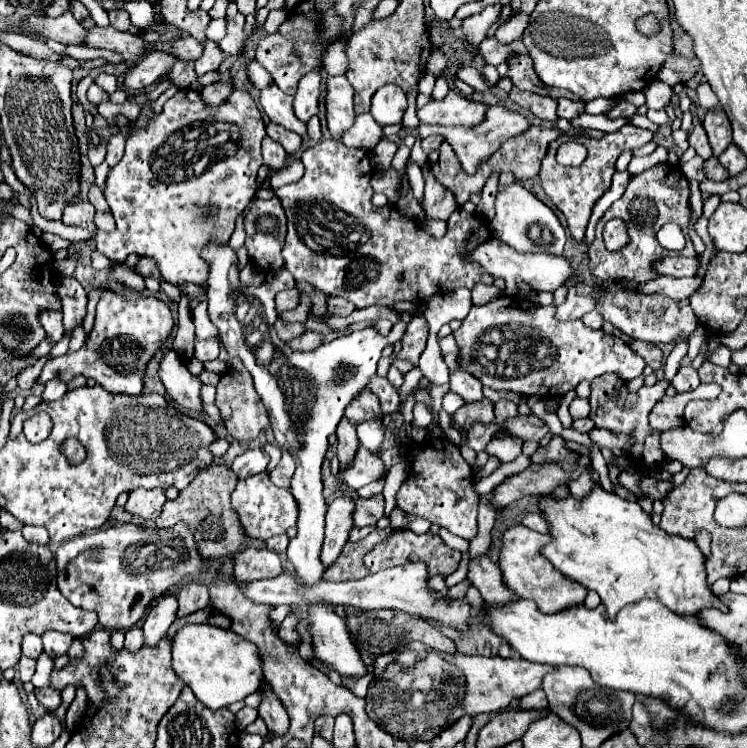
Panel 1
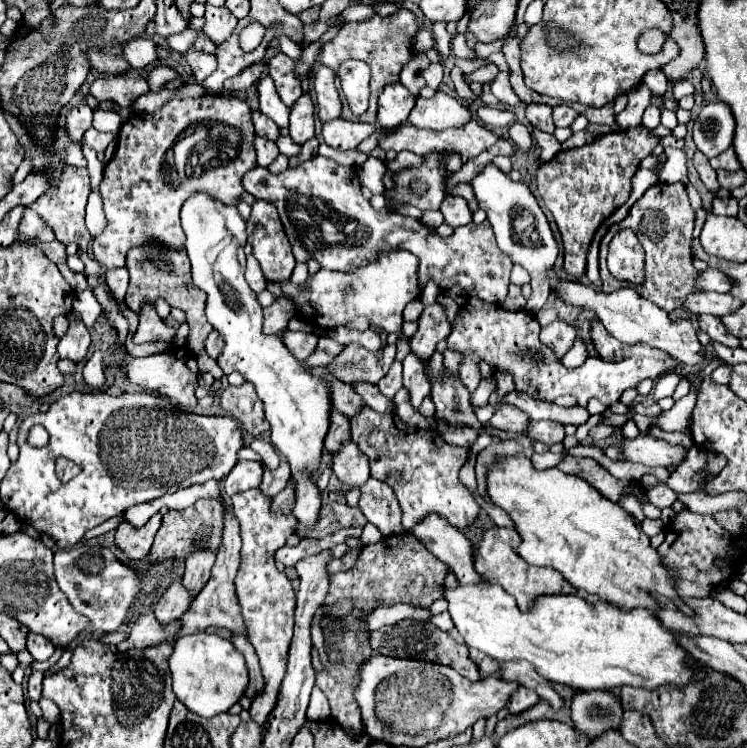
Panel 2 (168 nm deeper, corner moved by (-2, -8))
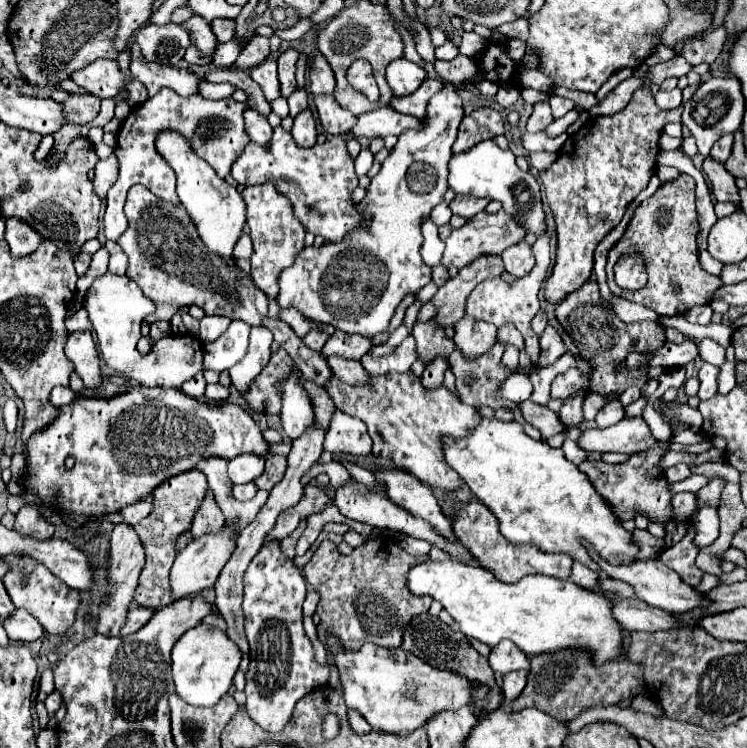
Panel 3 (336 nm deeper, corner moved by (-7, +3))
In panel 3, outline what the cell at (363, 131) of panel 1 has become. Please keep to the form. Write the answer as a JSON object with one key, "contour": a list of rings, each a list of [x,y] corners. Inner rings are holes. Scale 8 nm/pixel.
{"contour":[[[315,96],[313,102],[317,106],[317,114],[325,134],[329,136],[347,134],[355,124],[355,116],[345,108],[341,108],[333,96]]]}

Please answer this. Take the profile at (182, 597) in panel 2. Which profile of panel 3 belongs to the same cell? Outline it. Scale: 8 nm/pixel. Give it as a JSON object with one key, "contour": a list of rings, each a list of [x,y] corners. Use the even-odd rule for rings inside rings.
{"contour":[[[221,528],[221,532],[213,532],[207,534],[203,538],[195,538],[191,540],[181,554],[177,556],[173,568],[171,568],[171,590],[173,596],[183,598],[189,596],[193,592],[199,592],[203,588],[213,588],[219,572],[223,570],[223,564],[227,564],[227,560],[231,558],[231,552],[235,550],[235,540],[231,540],[231,532],[229,528]]]}

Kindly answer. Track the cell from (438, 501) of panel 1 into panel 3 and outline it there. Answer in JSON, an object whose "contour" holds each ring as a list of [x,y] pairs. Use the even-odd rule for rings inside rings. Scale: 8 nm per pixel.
{"contour":[[[409,370],[403,374],[389,372],[383,376],[371,376],[367,386],[351,386],[331,378],[331,384],[325,384],[325,388],[339,410],[367,424],[375,456],[393,460],[397,468],[445,492],[457,490],[463,484],[455,470],[445,462],[439,436],[467,436],[479,424],[479,412],[457,400],[445,384],[435,390],[427,390],[423,388],[421,378]]]}

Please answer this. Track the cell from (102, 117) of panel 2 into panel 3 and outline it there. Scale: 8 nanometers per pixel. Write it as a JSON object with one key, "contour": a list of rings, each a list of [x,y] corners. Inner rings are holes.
{"contour":[[[69,92],[67,100],[61,102],[65,108],[67,124],[73,124],[73,126],[89,124],[99,114],[100,102],[99,98],[89,96],[89,94]]]}

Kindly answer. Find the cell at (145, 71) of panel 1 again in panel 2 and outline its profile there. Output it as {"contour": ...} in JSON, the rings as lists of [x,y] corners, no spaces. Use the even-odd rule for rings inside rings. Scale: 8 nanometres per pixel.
{"contour":[[[112,75],[112,77],[98,77],[90,85],[90,93],[104,101],[112,99],[120,107],[130,107],[134,99],[148,93],[148,81],[144,77],[124,77],[124,75]]]}

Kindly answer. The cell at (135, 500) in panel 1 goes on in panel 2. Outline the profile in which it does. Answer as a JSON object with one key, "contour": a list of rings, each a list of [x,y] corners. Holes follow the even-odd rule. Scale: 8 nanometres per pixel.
{"contour":[[[156,513],[148,519],[146,525],[134,527],[128,521],[122,521],[116,527],[116,545],[126,551],[128,559],[144,559],[144,555],[150,551],[154,543],[154,535],[162,523],[162,515]]]}

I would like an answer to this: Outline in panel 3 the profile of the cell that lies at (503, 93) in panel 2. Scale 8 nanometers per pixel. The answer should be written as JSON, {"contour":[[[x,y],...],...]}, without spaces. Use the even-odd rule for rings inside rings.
{"contour":[[[523,88],[521,90],[521,98],[527,102],[527,104],[537,104],[537,102],[547,102],[549,100],[549,94],[543,94],[543,92],[537,92],[537,90],[531,90],[531,88]]]}

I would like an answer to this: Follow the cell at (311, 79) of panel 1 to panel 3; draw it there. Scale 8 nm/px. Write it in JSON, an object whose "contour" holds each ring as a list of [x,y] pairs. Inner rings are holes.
{"contour":[[[309,108],[297,114],[293,128],[291,128],[291,136],[293,136],[295,144],[301,148],[311,148],[315,144],[317,130],[315,130],[315,118]]]}

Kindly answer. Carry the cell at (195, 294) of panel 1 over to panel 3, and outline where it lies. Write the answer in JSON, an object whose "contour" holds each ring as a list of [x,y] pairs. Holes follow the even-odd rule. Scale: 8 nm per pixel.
{"contour":[[[133,186],[127,194],[125,216],[129,226],[127,232],[119,236],[117,244],[129,258],[127,278],[135,280],[143,294],[157,306],[157,310],[147,316],[149,324],[171,320],[171,316],[183,306],[197,304],[205,310],[207,316],[219,314],[233,320],[243,320],[249,326],[265,326],[267,330],[271,330],[275,342],[287,350],[287,354],[295,362],[295,368],[305,380],[313,380],[315,384],[323,386],[331,378],[327,360],[319,352],[309,350],[285,322],[267,316],[267,296],[259,288],[255,288],[253,280],[241,268],[229,270],[225,266],[229,264],[229,260],[215,256],[215,252],[207,252],[207,246],[203,244],[203,240],[199,240],[195,224],[191,216],[187,216],[187,210],[181,202],[167,204],[145,186]],[[235,276],[239,276],[241,280],[235,280]]]}

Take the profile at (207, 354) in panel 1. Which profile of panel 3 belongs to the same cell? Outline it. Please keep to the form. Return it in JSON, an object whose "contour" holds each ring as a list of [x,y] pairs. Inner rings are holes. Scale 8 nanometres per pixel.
{"contour":[[[205,316],[201,320],[201,334],[199,338],[203,342],[211,342],[211,340],[217,340],[231,324],[231,318],[227,316]]]}

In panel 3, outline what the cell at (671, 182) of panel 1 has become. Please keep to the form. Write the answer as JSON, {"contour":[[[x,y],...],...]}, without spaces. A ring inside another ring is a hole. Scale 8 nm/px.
{"contour":[[[681,174],[677,180],[661,184],[659,190],[647,198],[635,212],[625,236],[611,248],[607,260],[607,284],[615,296],[627,298],[629,302],[643,304],[655,310],[661,316],[685,314],[697,304],[709,304],[713,300],[715,290],[723,284],[721,278],[707,274],[697,260],[697,210],[695,210],[695,180],[687,174]],[[641,252],[639,256],[645,260],[647,284],[637,292],[621,290],[613,278],[615,262],[629,254]]]}

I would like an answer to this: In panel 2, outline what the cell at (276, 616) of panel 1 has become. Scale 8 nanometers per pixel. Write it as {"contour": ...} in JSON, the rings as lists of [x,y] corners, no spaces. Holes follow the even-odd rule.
{"contour":[[[250,489],[238,495],[232,495],[234,515],[240,521],[240,535],[242,535],[242,559],[234,579],[236,593],[242,605],[242,617],[246,619],[250,643],[256,649],[260,659],[260,669],[266,679],[266,687],[262,695],[252,701],[250,713],[254,721],[264,729],[266,717],[272,711],[282,677],[286,673],[286,659],[288,659],[288,645],[292,639],[294,627],[294,605],[296,595],[290,579],[286,573],[280,573],[274,563],[274,551],[286,543],[286,539],[296,529],[296,519],[292,513],[280,513],[272,509],[272,497],[262,495],[258,489]]]}

